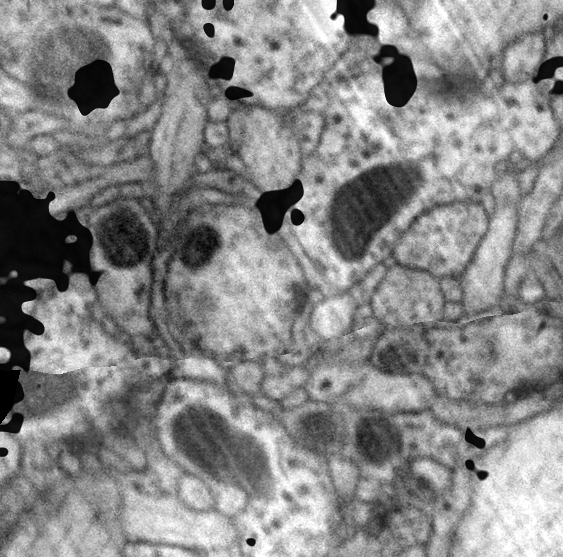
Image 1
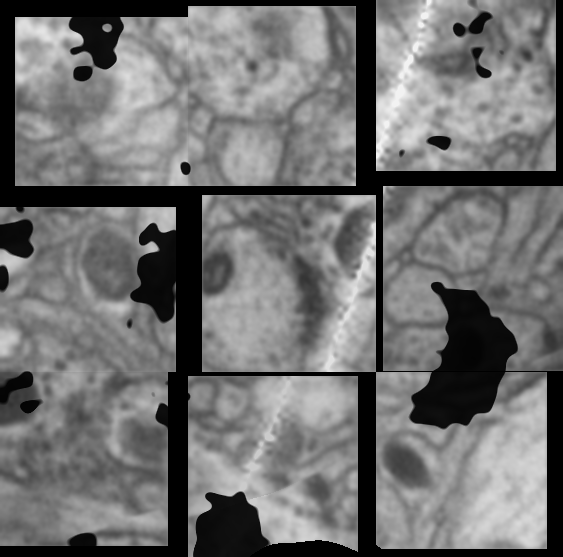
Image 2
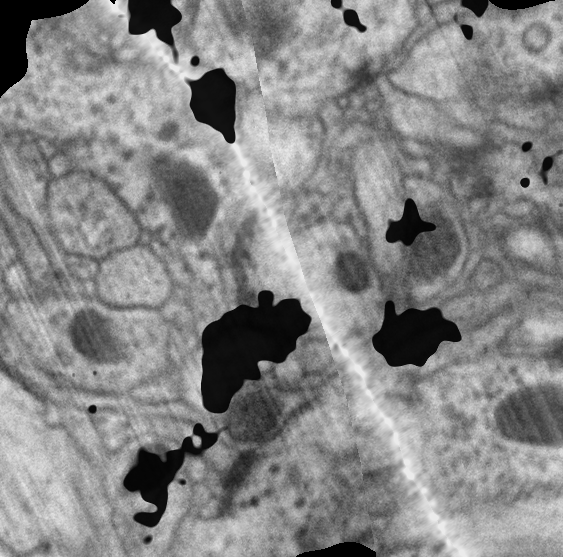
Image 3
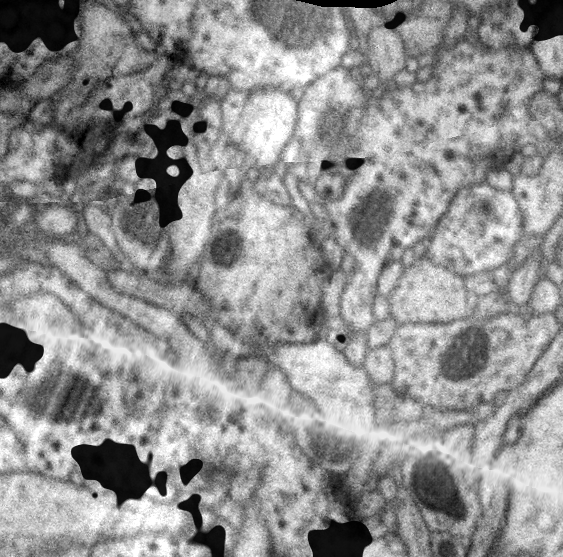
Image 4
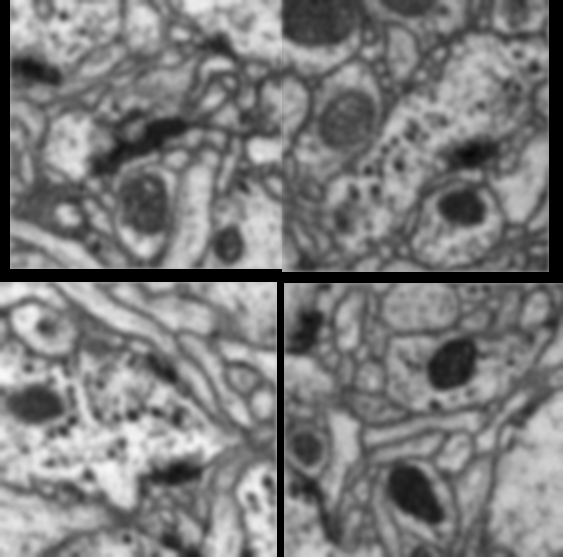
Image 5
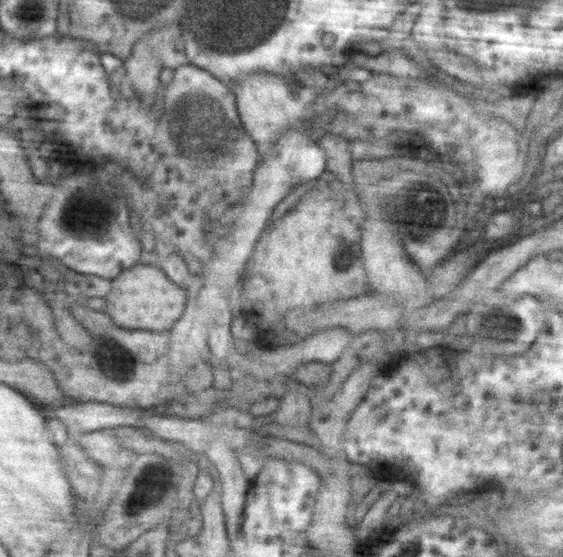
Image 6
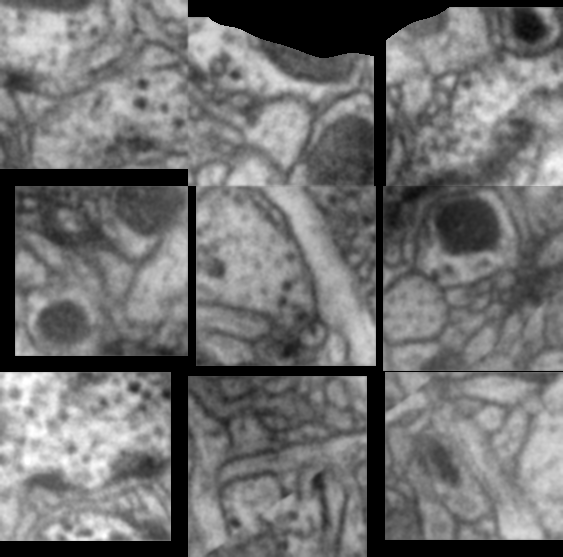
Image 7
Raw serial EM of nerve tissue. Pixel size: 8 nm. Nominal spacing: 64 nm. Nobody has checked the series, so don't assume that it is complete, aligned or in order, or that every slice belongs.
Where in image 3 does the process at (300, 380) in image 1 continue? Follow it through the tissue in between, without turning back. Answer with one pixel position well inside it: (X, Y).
(287, 369)

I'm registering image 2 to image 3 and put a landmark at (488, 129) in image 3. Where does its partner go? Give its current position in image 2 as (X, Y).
(80, 141)

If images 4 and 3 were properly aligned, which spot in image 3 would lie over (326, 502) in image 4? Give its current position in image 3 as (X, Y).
(255, 482)

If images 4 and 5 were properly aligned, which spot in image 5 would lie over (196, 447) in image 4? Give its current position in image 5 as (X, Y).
(164, 450)

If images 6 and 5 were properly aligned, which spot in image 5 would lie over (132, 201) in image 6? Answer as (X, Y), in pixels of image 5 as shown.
(415, 194)

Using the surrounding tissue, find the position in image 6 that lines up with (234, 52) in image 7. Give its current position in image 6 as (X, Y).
(312, 25)

